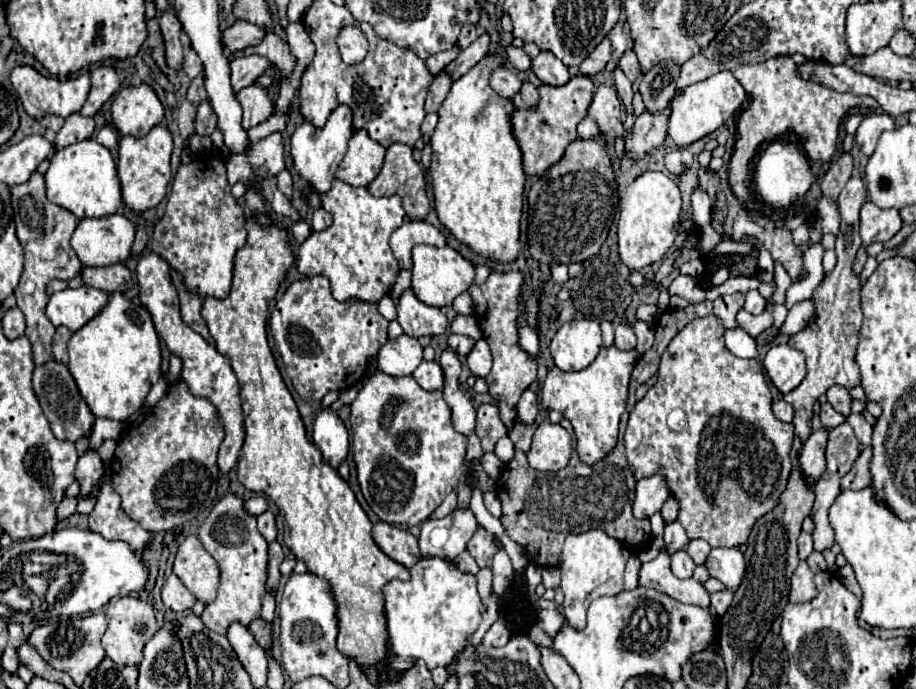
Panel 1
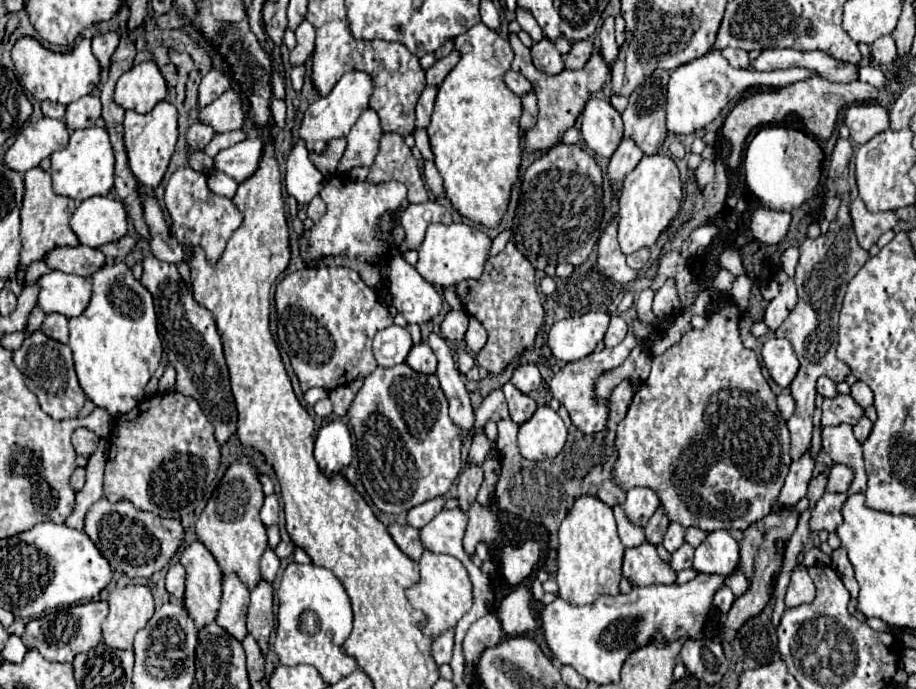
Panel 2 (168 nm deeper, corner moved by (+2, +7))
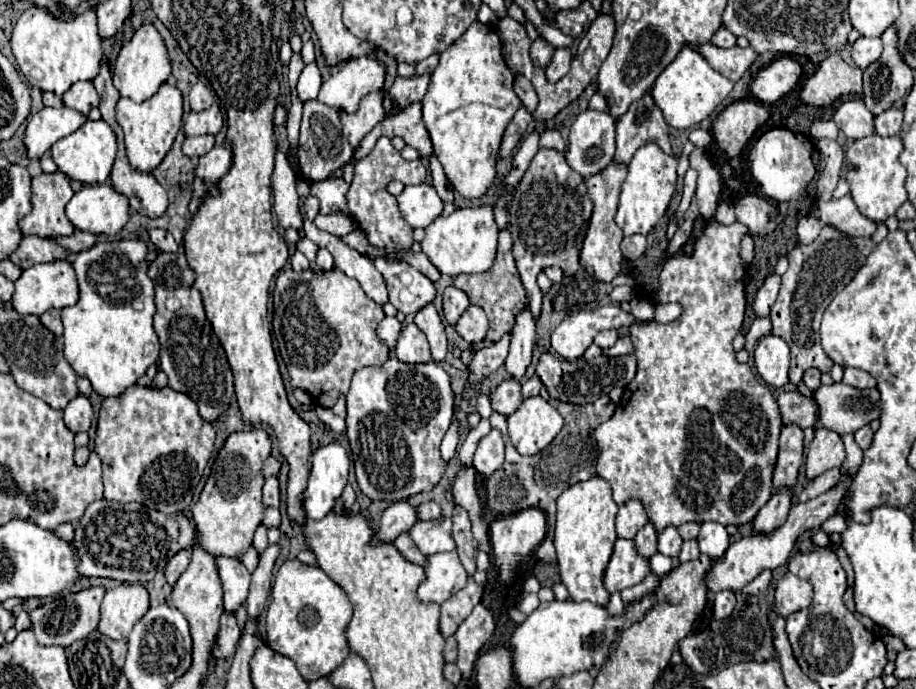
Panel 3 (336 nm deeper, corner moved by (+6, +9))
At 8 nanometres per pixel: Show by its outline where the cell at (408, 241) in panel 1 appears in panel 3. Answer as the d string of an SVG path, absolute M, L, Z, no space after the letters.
M430 184L406 186L398 196L398 204L402 218L412 228L426 228L434 218L442 214L442 200Z

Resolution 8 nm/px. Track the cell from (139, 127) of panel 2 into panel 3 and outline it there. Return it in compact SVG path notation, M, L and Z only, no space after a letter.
M168 82L160 86L160 90L148 98L142 104L134 104L128 98L120 98L116 106L116 120L124 130L124 140L128 144L126 156L134 168L140 168L140 172L152 172L168 154L176 132L180 130L182 122L182 96L180 90Z

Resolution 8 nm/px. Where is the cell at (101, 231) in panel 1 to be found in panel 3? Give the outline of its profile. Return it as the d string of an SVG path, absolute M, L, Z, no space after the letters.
M84 186L66 204L66 216L74 228L90 234L116 236L128 222L128 200L112 186Z

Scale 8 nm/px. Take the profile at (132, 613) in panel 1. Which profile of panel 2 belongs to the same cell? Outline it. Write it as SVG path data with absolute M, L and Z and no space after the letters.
M128 584L108 596L110 614L102 622L102 638L112 648L132 648L134 634L154 614L154 598L148 586Z

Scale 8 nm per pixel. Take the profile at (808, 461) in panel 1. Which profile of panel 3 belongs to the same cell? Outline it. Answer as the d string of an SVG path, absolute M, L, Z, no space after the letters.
M780 488L780 492L774 492L768 504L758 512L754 520L754 532L772 532L774 528L782 526L788 510L792 506L792 490L790 488Z

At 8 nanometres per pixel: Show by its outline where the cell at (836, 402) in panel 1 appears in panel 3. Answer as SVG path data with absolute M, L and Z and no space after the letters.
M808 368L808 370L804 372L802 382L804 382L810 390L816 390L816 388L820 386L820 370L818 370L818 368Z

